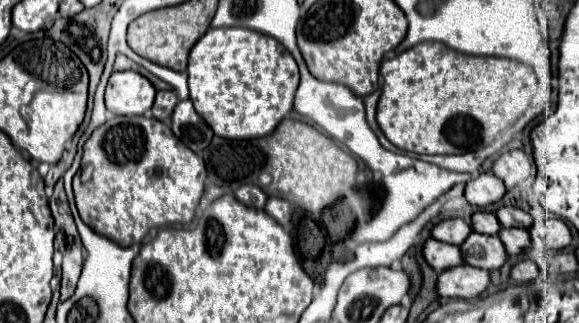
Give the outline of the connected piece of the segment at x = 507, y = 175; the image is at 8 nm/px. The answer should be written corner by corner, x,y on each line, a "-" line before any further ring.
509,150
501,154
493,164
493,174
503,180
507,190
515,188
521,180
525,180
529,176
529,170
531,162
523,150

